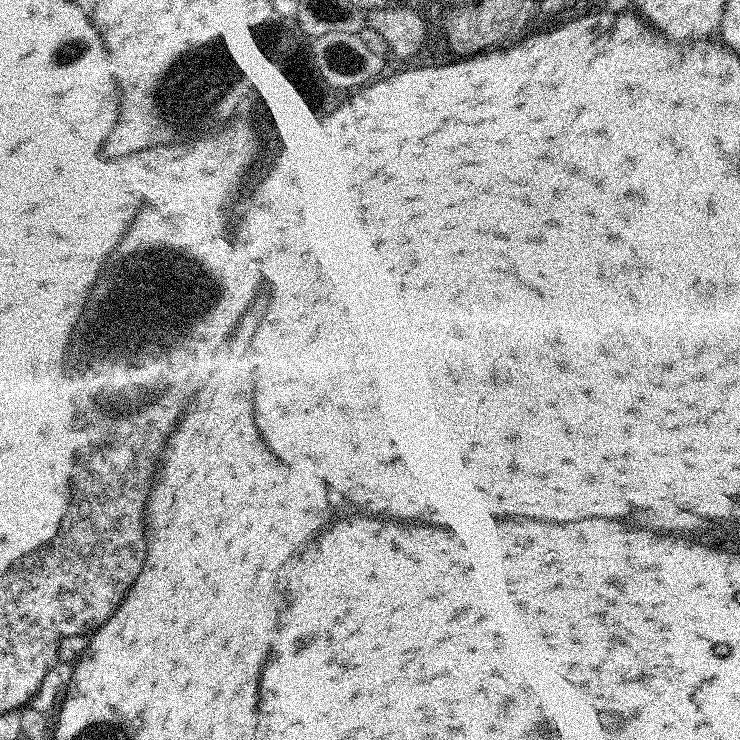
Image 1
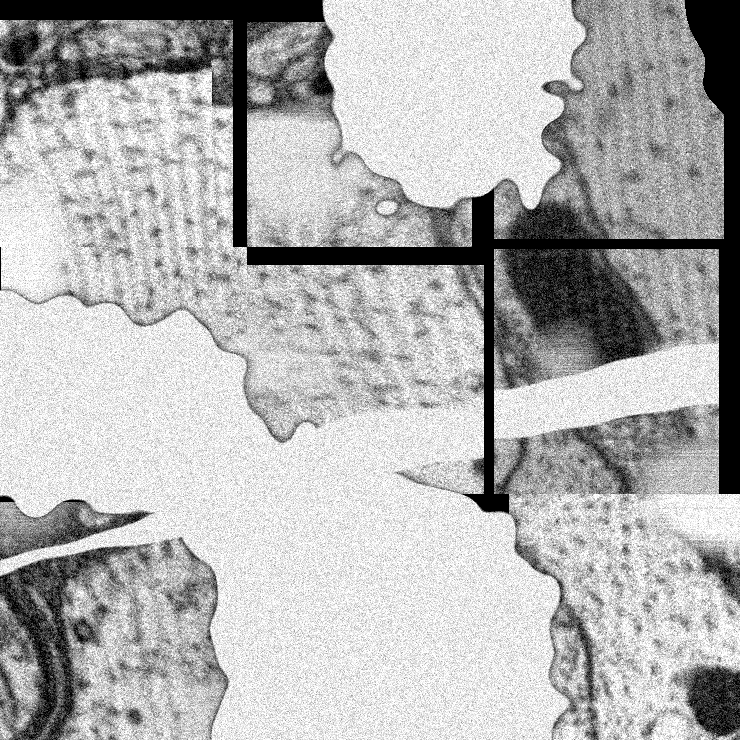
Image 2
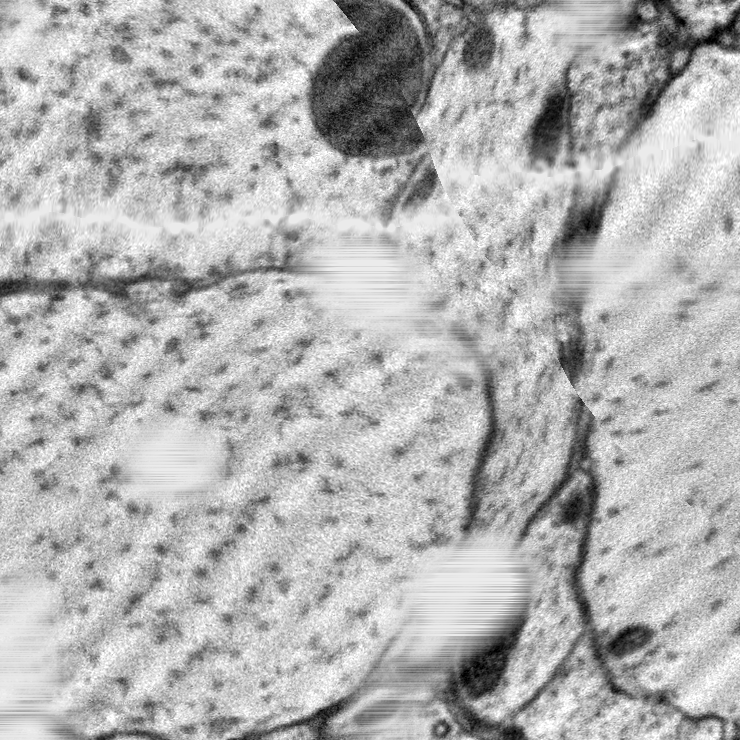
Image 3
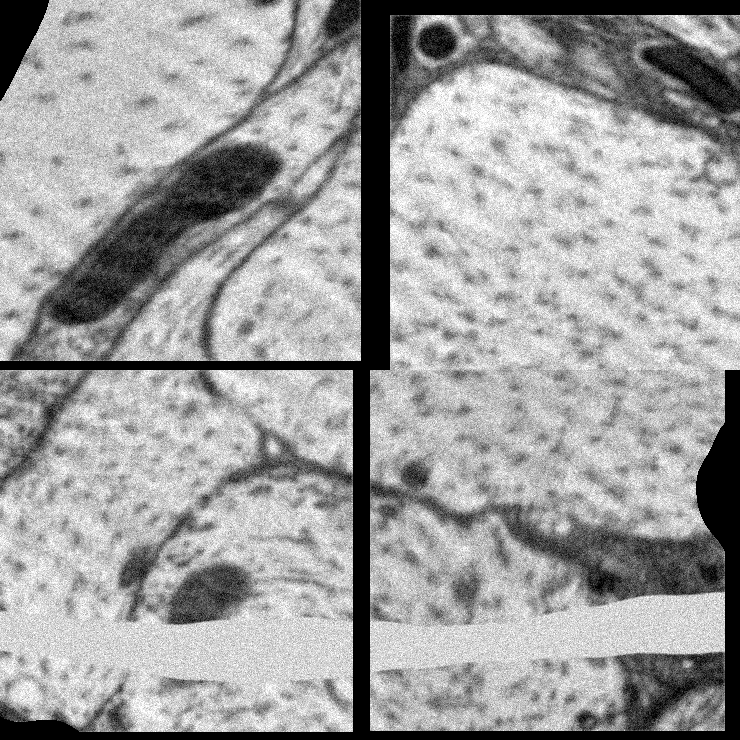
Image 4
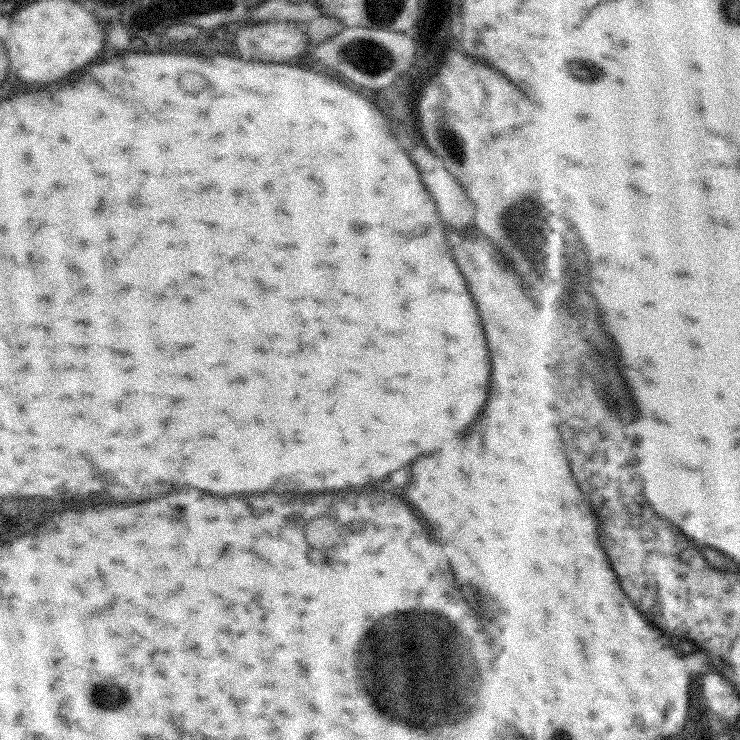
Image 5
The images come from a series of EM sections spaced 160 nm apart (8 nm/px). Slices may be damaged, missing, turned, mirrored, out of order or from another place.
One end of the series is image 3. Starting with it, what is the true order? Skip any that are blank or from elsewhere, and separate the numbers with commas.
3, 5, 4, 1, 2

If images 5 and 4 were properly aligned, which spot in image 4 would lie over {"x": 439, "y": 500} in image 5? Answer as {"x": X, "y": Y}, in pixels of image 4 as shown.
{"x": 236, "y": 460}

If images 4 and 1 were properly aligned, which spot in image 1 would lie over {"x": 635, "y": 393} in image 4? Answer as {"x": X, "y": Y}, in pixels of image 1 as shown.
{"x": 668, "y": 378}

